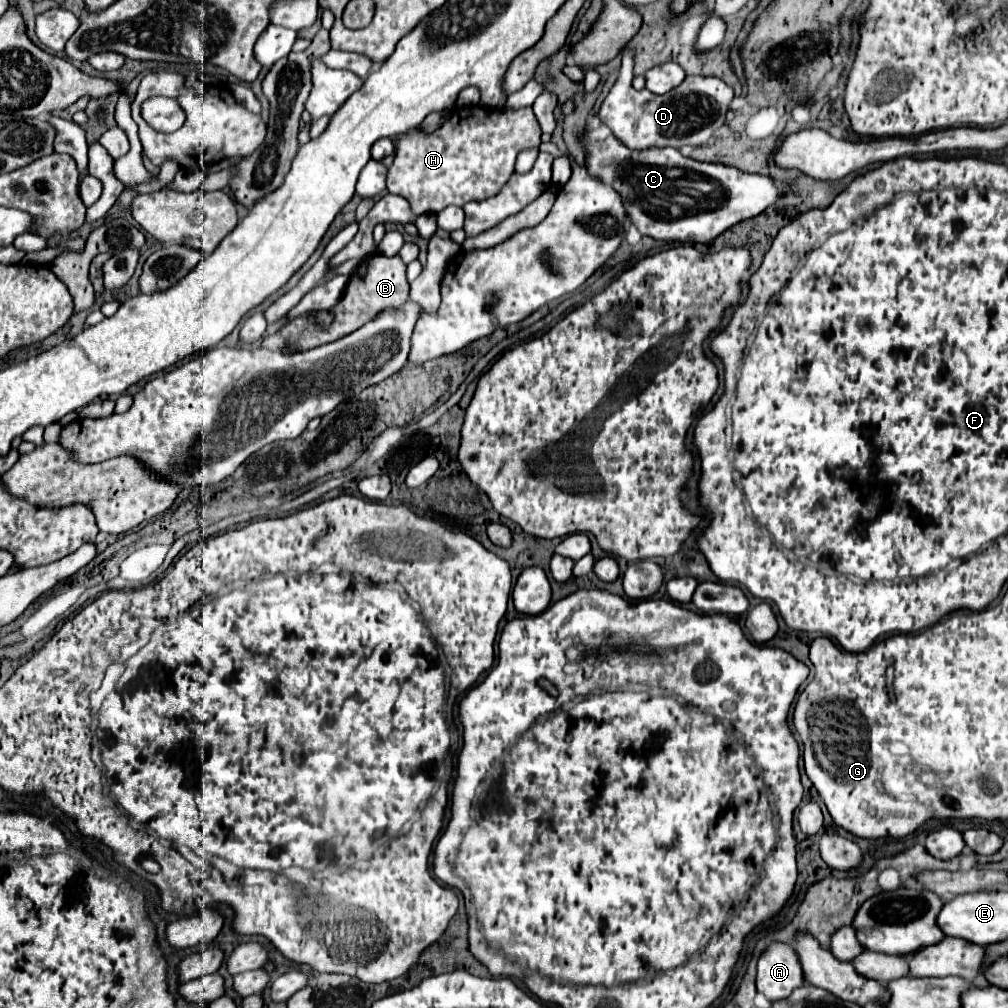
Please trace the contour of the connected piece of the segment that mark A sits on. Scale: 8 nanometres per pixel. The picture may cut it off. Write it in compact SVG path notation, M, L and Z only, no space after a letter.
M772 943L758 961L758 991L774 1003L786 999L798 985L804 985L804 973L796 949L786 943Z

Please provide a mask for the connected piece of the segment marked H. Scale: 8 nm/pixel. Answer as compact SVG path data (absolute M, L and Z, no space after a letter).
M456 107L448 113L442 127L434 133L424 133L420 129L408 131L396 137L394 161L388 167L386 187L394 195L404 195L410 203L412 213L438 213L448 205L464 207L468 201L482 201L486 197L494 197L502 183L510 179L514 173L514 161L520 151L540 147L540 125L532 113L532 107L522 109L500 109L490 111L486 107Z

